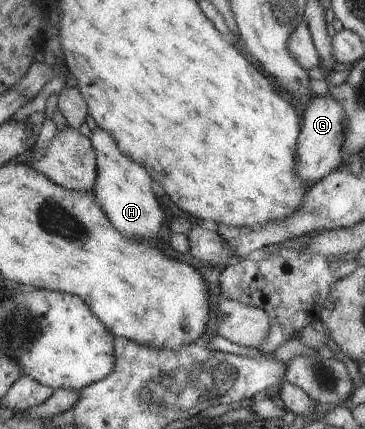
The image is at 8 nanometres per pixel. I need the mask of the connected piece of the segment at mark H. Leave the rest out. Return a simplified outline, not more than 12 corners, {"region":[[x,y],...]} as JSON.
{"region":[[108,132],[97,152],[91,192],[126,238],[156,236],[162,210],[148,170]]}

